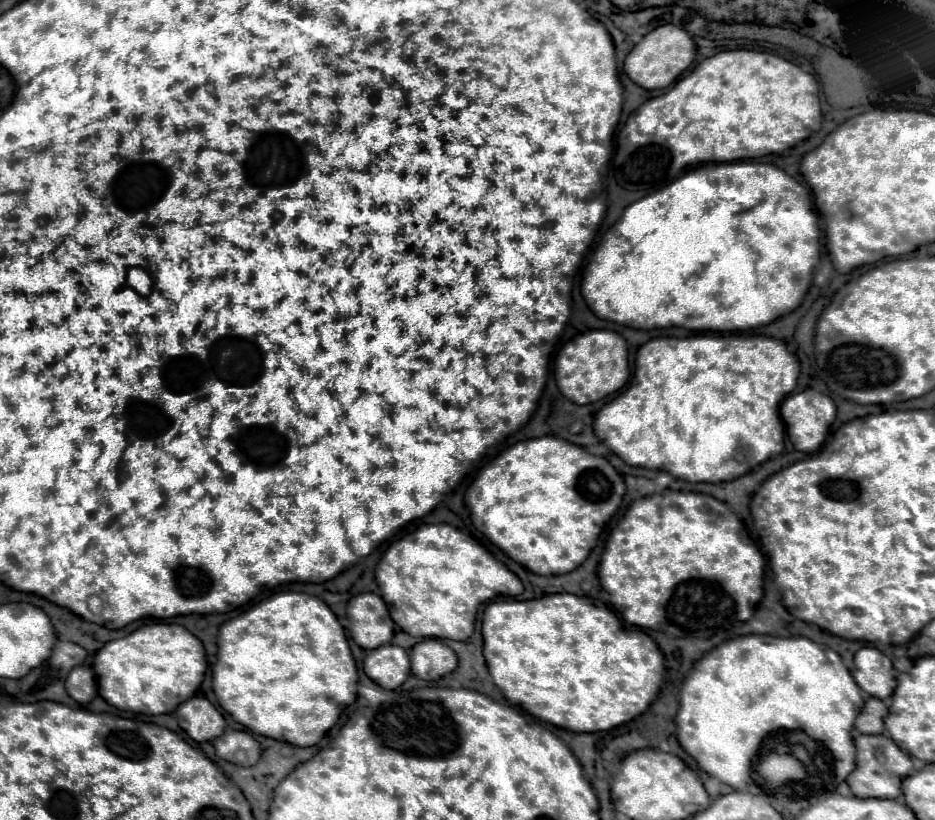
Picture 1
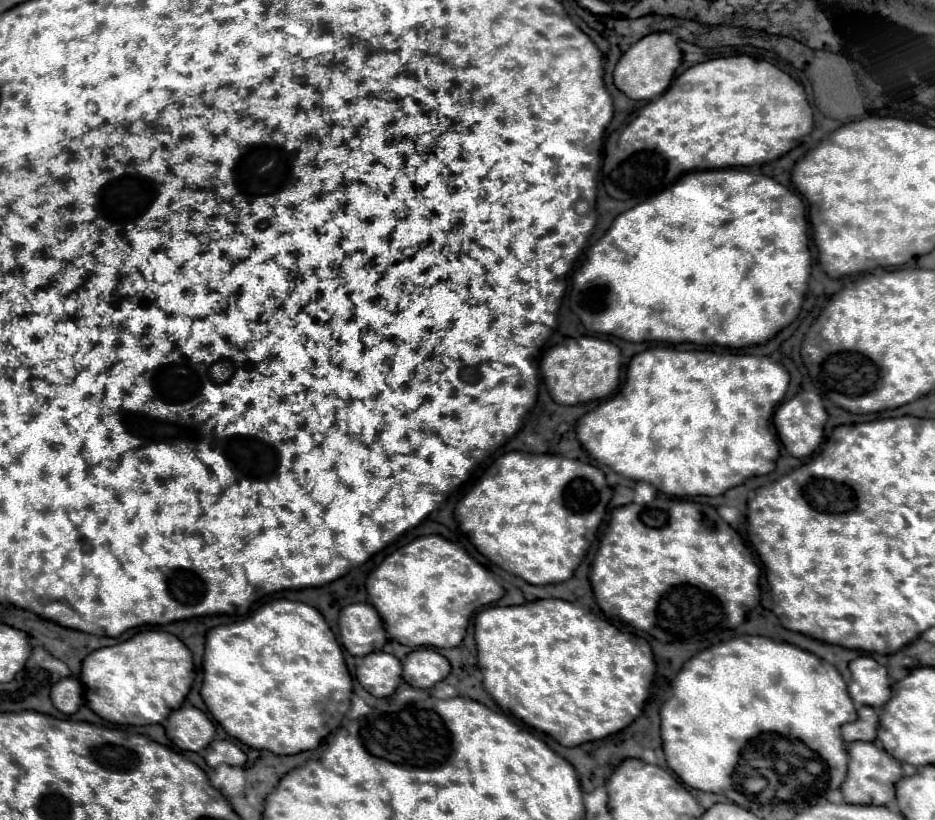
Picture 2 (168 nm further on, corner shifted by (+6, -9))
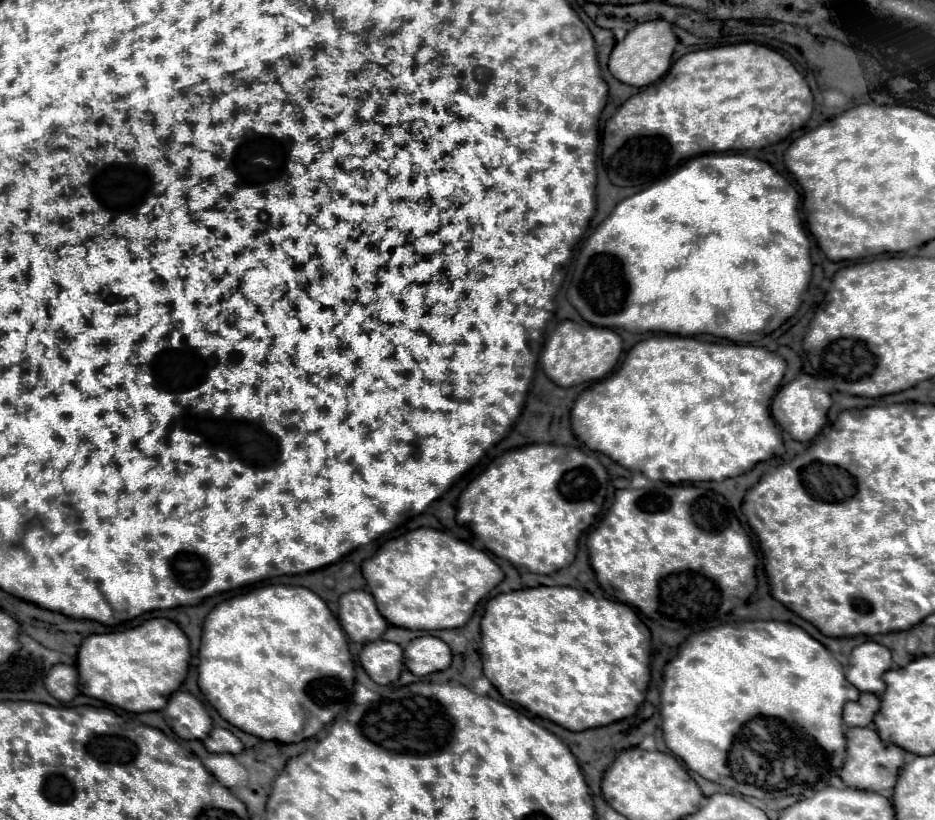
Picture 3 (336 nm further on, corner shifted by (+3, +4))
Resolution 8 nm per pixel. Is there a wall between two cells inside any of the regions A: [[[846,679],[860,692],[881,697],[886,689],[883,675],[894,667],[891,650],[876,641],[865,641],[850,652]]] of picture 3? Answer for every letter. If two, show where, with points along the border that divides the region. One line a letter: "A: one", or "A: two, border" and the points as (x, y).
A: one

